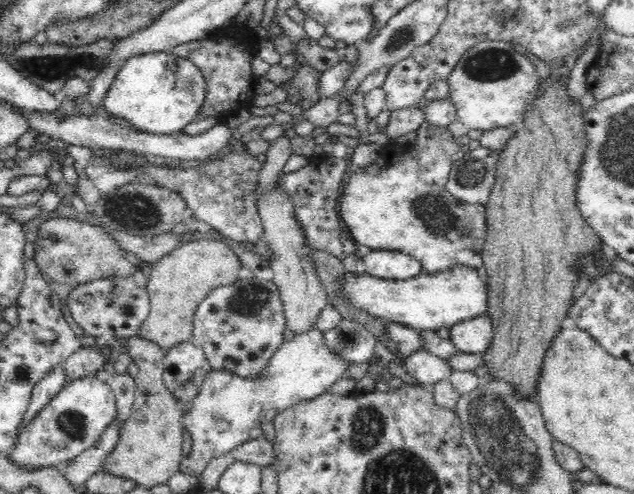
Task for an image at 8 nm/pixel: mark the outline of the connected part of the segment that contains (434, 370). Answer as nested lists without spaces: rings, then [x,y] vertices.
[[[424,349],[416,351],[410,357],[404,357],[402,363],[419,385],[427,388],[431,388],[438,381],[449,379],[452,371],[445,358],[432,355]]]

